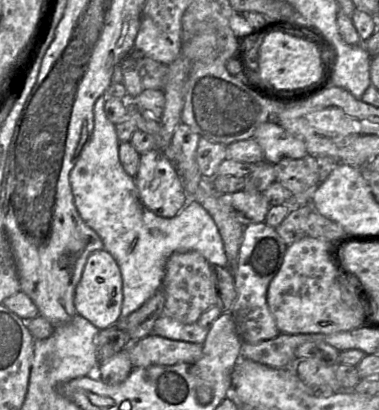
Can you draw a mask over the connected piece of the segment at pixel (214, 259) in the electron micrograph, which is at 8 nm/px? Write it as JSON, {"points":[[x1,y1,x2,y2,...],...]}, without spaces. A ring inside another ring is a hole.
{"points":[[106,92,93,107,94,128,70,173,75,206,83,221,102,239,104,248,117,262,123,281,121,318,137,311,159,289,165,264,173,253,197,251,211,264,227,267,223,240,211,215,196,201,185,205,173,218,164,218,142,203,135,178,127,174,119,159,116,125,106,116]]}

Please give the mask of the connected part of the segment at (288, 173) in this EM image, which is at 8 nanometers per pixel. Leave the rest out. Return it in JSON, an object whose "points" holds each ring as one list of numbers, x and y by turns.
{"points":[[307,155,301,159,285,158,275,164,276,181,293,195,316,188,319,182,319,158]]}

